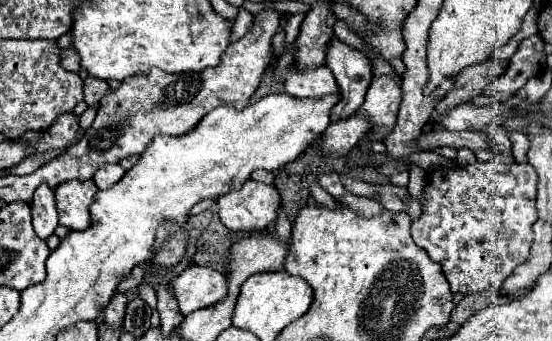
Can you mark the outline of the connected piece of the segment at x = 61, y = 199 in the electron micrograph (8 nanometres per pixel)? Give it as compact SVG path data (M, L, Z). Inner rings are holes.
M64 181L58 185L54 191L56 195L56 205L58 205L58 215L60 215L60 225L82 231L92 225L92 215L90 215L90 205L94 203L96 195L96 185L94 181Z

